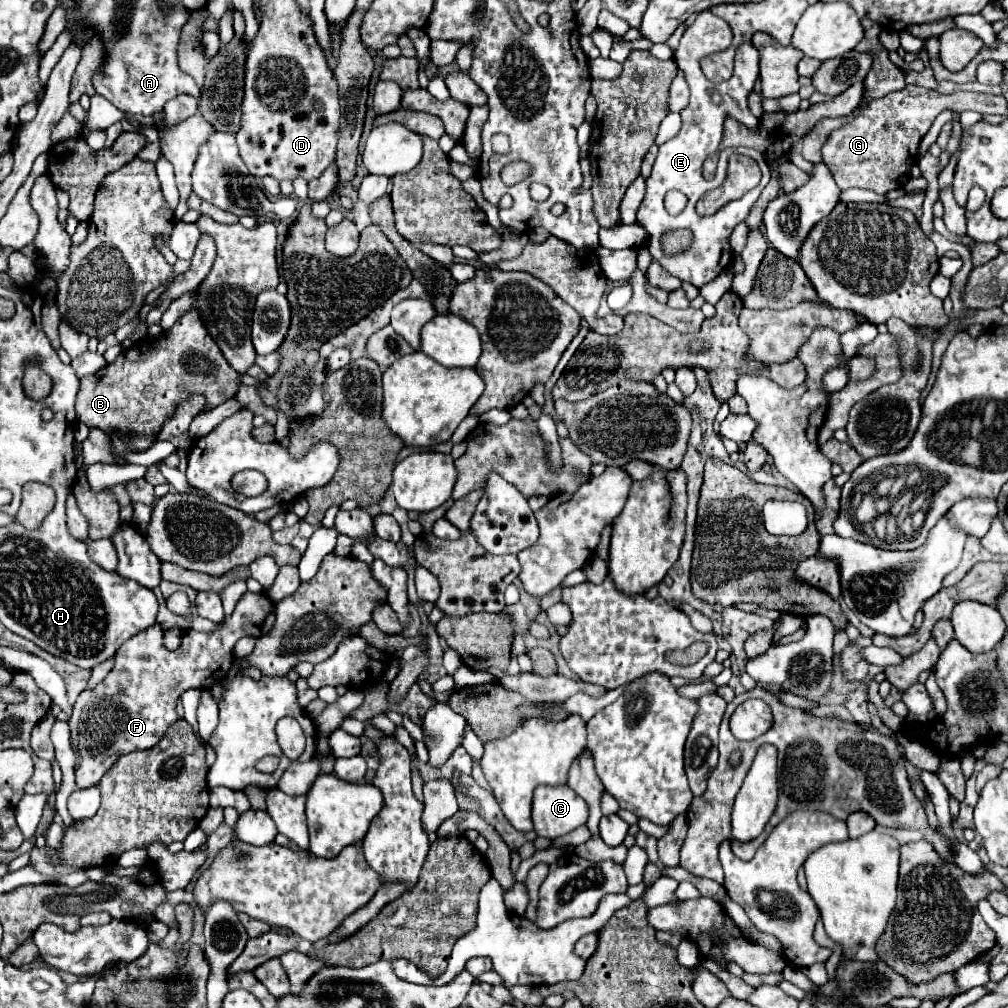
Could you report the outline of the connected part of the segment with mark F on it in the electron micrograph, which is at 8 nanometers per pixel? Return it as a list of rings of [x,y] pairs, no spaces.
[[[247,591],[239,599],[235,611],[219,623],[217,631],[185,631],[180,649],[175,651],[165,649],[163,631],[157,625],[125,641],[115,655],[113,671],[97,687],[83,691],[73,705],[69,727],[77,747],[77,787],[87,789],[97,785],[105,775],[105,765],[113,765],[117,757],[135,749],[153,747],[165,735],[167,727],[179,719],[175,701],[183,691],[210,689],[221,681],[233,666],[233,648],[235,641],[243,637],[243,623],[249,637],[257,639],[269,635],[275,625],[275,605],[263,593]]]

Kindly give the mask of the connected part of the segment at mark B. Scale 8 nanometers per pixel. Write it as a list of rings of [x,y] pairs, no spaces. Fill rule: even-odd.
[[[189,309],[183,317],[175,321],[175,325],[161,337],[145,337],[143,341],[131,345],[129,349],[121,351],[121,355],[111,363],[99,369],[95,375],[83,377],[80,380],[80,389],[76,396],[75,411],[77,420],[85,423],[87,427],[97,427],[105,431],[107,435],[111,433],[123,433],[123,435],[133,435],[131,437],[131,449],[141,453],[149,449],[155,443],[157,433],[161,431],[163,423],[175,413],[177,405],[193,395],[203,395],[205,397],[205,407],[203,409],[213,409],[221,405],[223,401],[235,397],[241,385],[241,375],[235,373],[235,369],[227,363],[223,357],[221,349],[209,335],[201,313],[197,309]]]

